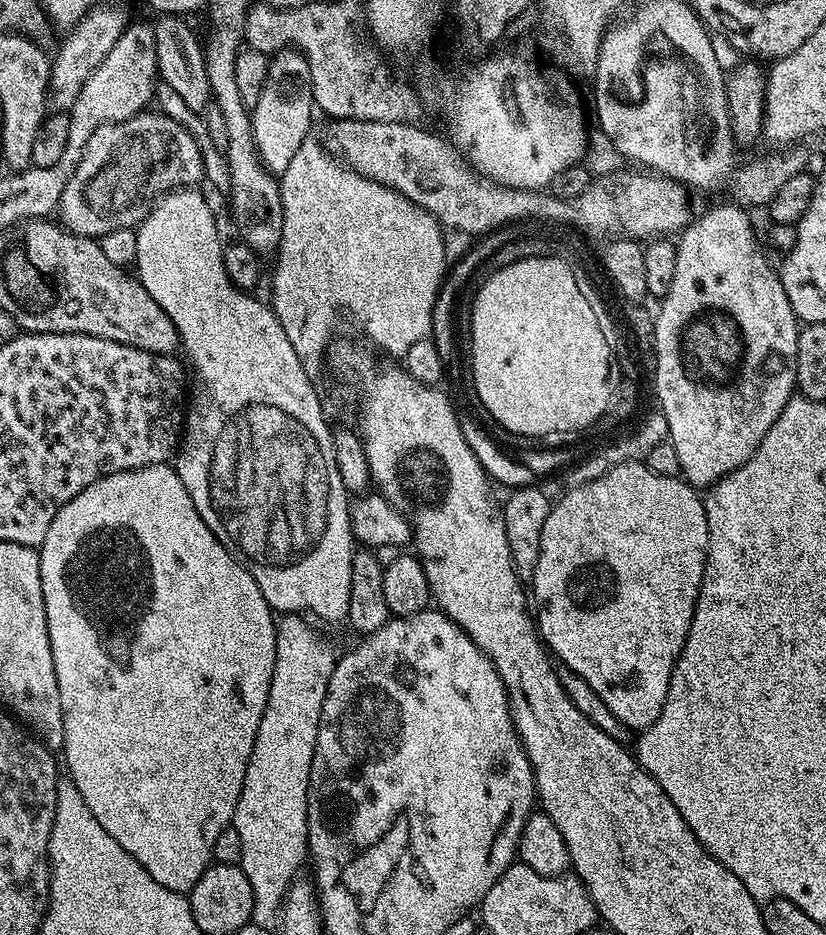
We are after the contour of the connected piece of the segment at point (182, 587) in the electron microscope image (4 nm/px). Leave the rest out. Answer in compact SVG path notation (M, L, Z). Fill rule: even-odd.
M167 463L135 468L133 472L115 472L86 486L82 494L70 498L70 502L54 514L54 522L50 522L50 530L46 530L46 538L39 544L38 551L50 650L58 678L58 694L62 698L62 764L68 767L67 779L74 782L78 794L82 794L82 802L90 806L90 814L98 818L102 830L106 830L126 854L133 856L154 882L166 886L166 890L191 893L198 878L202 878L208 865L213 863L212 851L218 834L230 827L236 813L246 766L270 694L276 661L274 609L266 602L258 582L254 582L243 564L218 542L210 526L202 522L202 514L198 514L175 467Z

